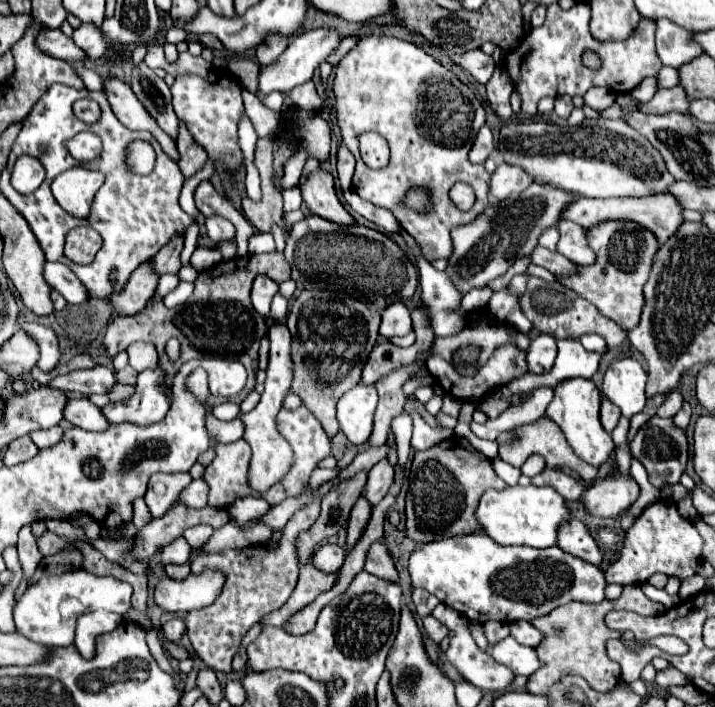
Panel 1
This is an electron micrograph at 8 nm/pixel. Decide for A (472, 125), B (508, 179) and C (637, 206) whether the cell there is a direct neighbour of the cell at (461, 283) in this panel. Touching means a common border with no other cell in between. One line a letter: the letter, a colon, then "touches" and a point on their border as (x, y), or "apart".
A: touches (461, 225)
B: touches (513, 197)
C: touches (567, 207)

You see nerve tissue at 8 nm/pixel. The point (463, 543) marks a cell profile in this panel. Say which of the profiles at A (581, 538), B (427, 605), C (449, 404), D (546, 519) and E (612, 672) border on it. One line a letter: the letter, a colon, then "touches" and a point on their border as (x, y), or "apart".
A: touches (577, 556)
B: touches (428, 592)
C: apart
D: touches (516, 544)
E: touches (567, 603)

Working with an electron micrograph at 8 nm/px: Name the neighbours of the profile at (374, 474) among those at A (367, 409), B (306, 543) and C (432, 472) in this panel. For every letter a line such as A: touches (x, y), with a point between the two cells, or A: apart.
A: apart
B: touches (365, 483)
C: apart

